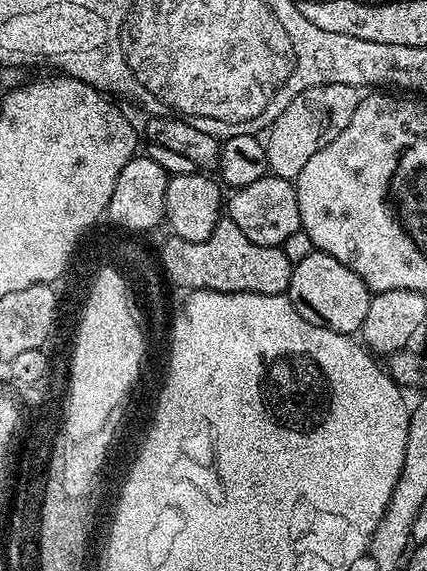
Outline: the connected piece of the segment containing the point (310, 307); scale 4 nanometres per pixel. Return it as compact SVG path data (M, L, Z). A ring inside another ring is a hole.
M314 251L309 253L309 257L305 257L305 261L292 266L291 280L285 294L290 299L293 309L297 309L297 313L301 313L305 321L321 325L325 329L333 329L342 335L354 336L363 330L363 322L369 313L369 301L373 292L365 285L365 281L361 281L361 277L357 277L357 273L353 273L353 269L349 269L349 265L341 265L337 257L329 257L329 253L324 251Z

